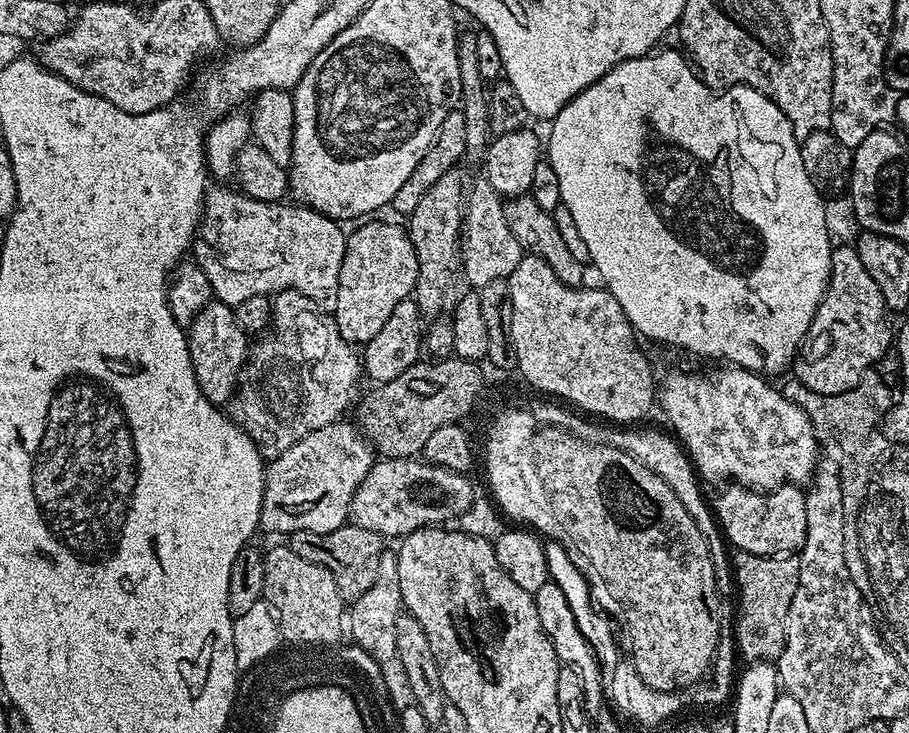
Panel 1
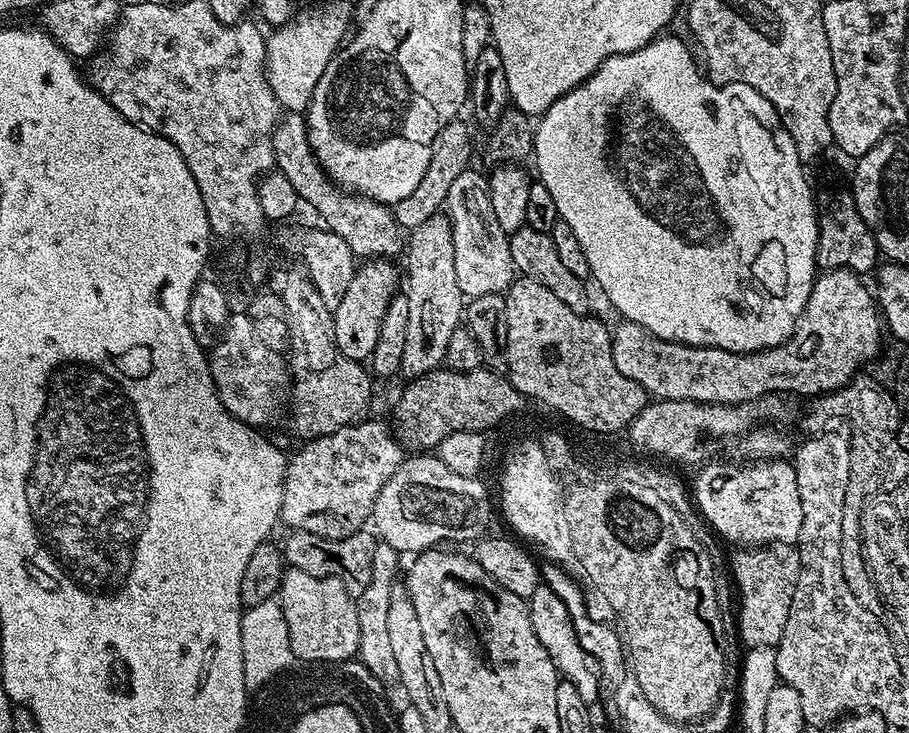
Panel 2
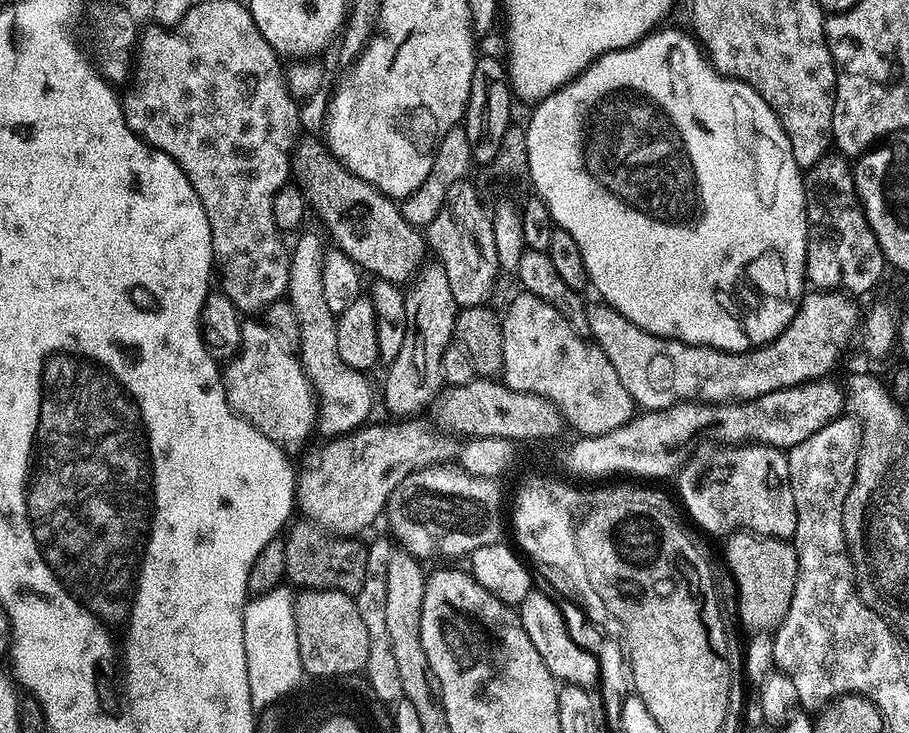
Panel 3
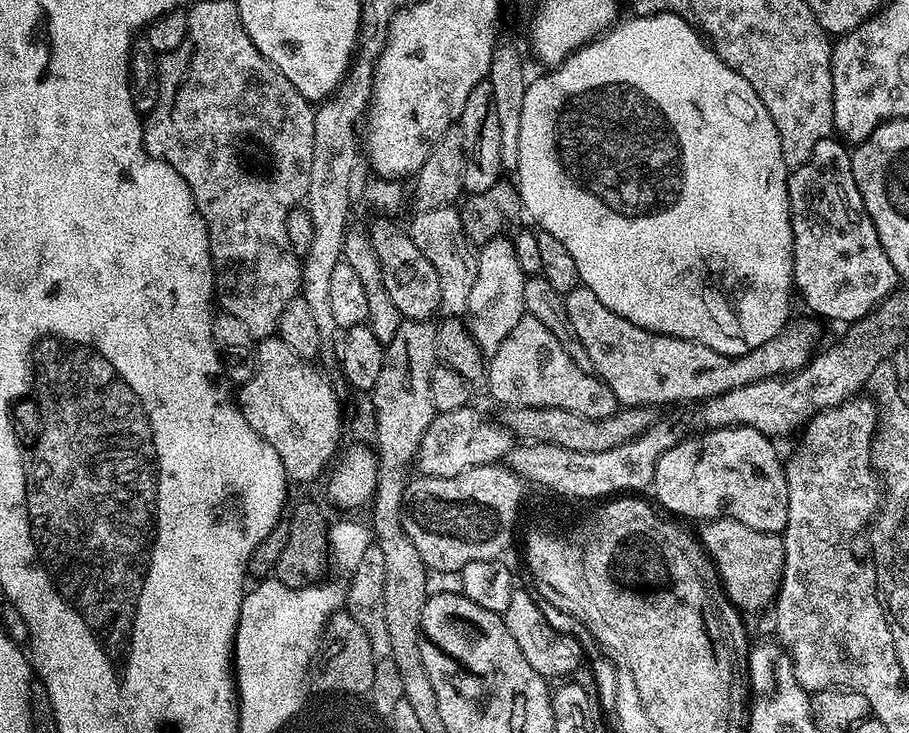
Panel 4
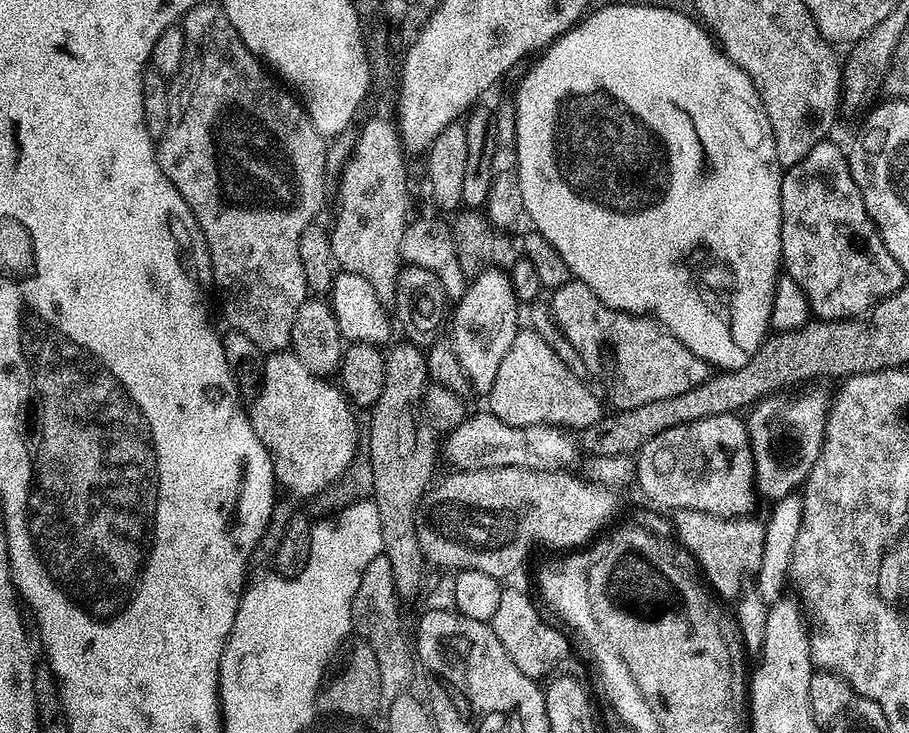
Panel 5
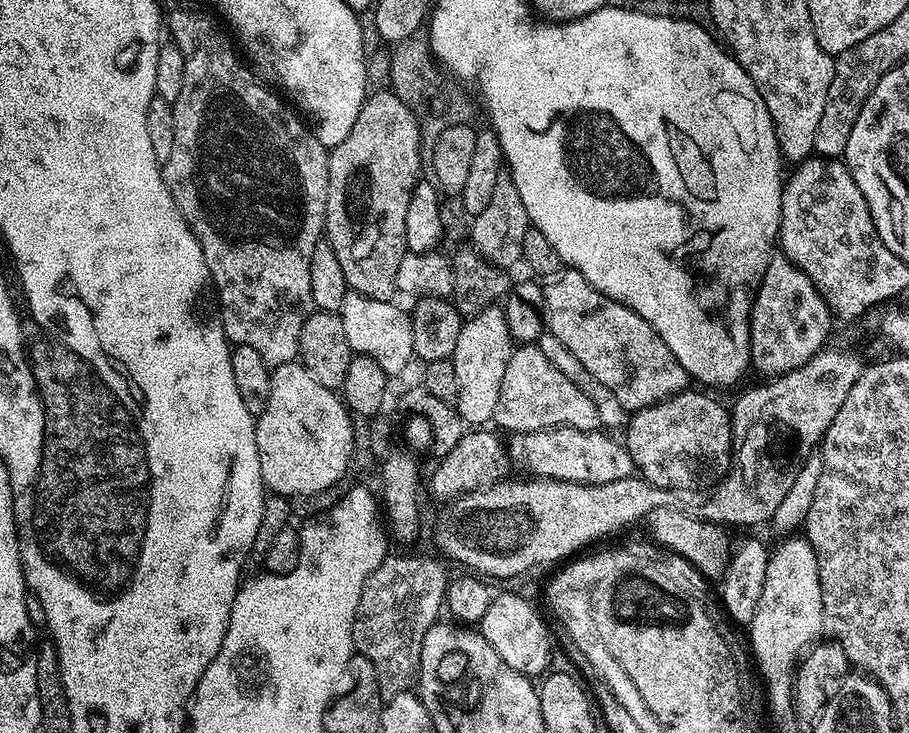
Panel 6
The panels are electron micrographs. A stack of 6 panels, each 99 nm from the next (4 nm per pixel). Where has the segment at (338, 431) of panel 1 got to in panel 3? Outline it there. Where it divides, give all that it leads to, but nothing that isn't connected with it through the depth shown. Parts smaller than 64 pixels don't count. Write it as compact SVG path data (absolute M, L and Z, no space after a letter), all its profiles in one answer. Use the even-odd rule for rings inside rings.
M406 418L388 425L369 423L354 432L324 442L317 450L316 457L304 469L299 469L296 482L296 504L299 511L301 508L311 523L319 524L321 528L345 538L355 537L360 534L356 532L370 527L379 516L381 519L382 513L388 507L390 494L394 494L402 478L423 468L444 466L457 459L458 444L451 440L453 437L431 419L420 419L424 418Z

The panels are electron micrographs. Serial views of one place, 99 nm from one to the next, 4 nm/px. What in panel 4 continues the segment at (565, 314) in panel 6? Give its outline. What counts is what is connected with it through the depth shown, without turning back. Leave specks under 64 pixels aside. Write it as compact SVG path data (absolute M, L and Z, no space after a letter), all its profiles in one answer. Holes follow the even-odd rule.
M583 286L566 293L564 305L569 328L574 330L582 346L586 346L586 354L590 354L592 372L607 384L621 405L629 408L676 404L679 400L703 402L709 396L721 396L726 390L750 386L750 382L764 380L767 376L787 376L808 365L814 355L812 343L820 332L815 319L793 319L777 336L770 338L770 342L741 356L723 356L718 350L710 350L710 346L696 344L693 340L639 328L602 306L597 296Z

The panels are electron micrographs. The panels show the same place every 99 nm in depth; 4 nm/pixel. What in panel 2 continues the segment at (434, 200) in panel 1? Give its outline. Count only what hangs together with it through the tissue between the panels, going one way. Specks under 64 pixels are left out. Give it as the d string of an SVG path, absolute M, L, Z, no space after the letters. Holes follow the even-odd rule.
M447 215L428 216L420 226L407 233L407 256L408 272L406 268L402 295L410 305L410 322L406 325L406 354L402 354L399 375L415 378L435 372L445 363L450 334L461 327L466 307L466 298L462 290L458 290L458 278L454 271L454 234Z

